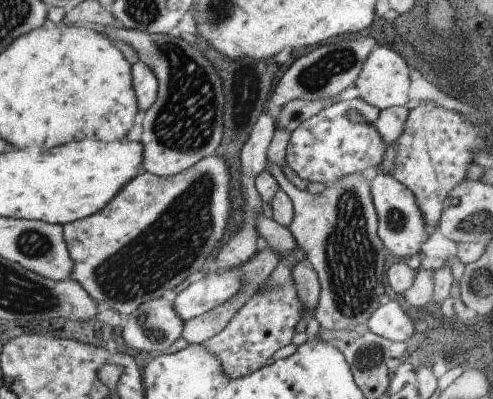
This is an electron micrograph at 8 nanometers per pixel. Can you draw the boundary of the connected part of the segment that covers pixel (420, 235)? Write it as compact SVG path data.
M381 168L375 170L375 176L368 185L376 214L376 233L384 249L389 250L391 255L403 259L419 252L419 246L429 235L411 191L392 176L383 174Z

